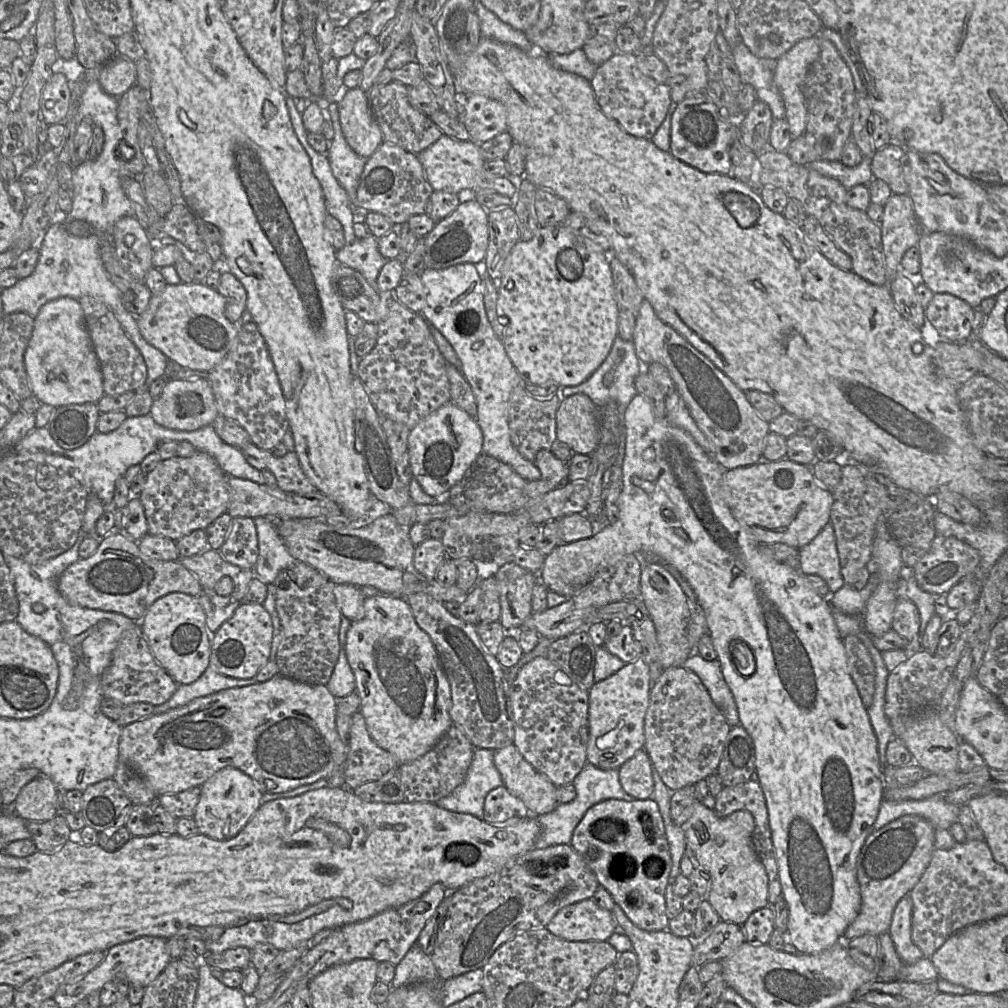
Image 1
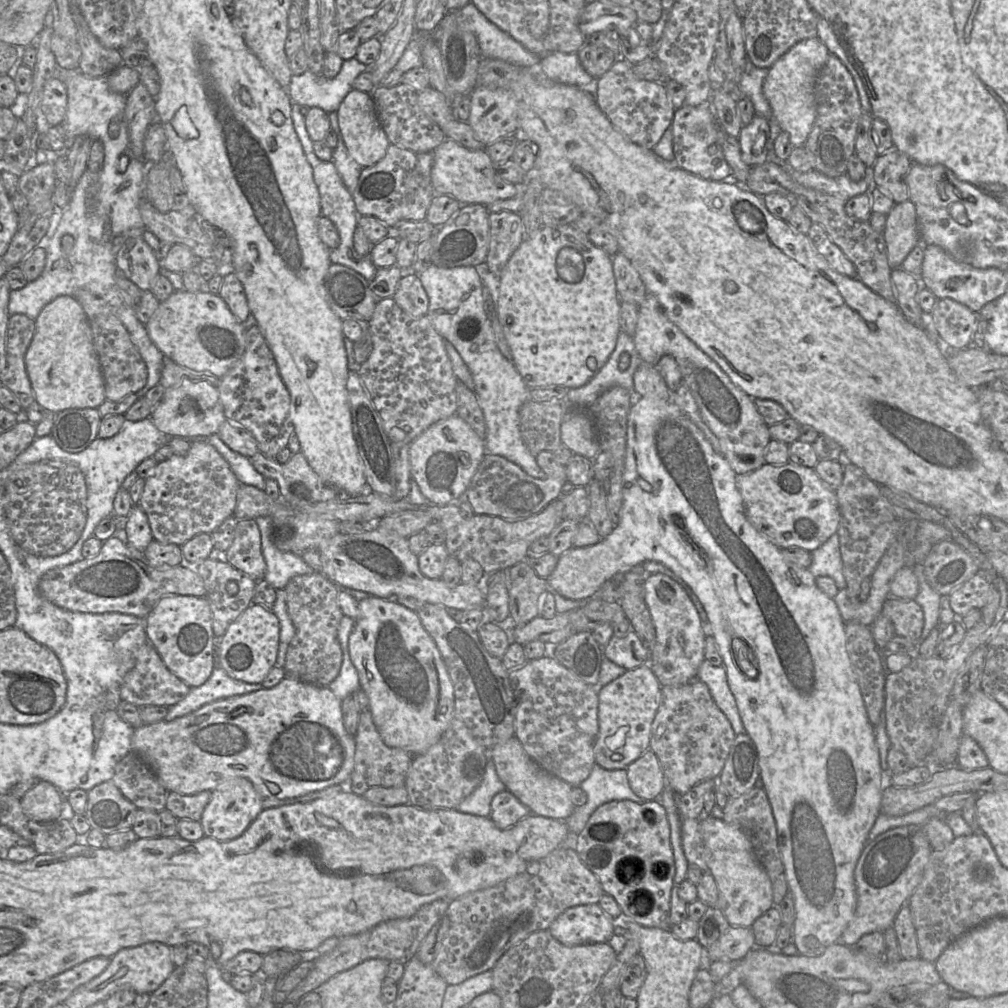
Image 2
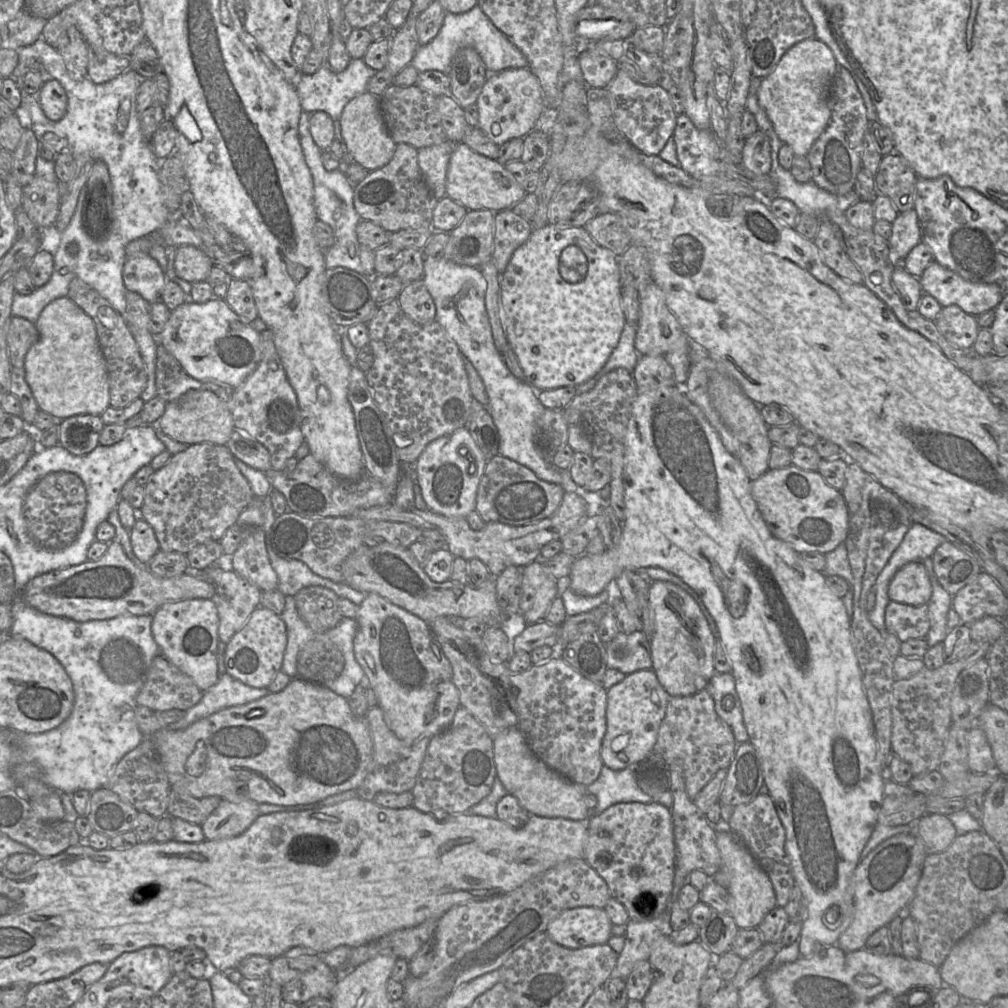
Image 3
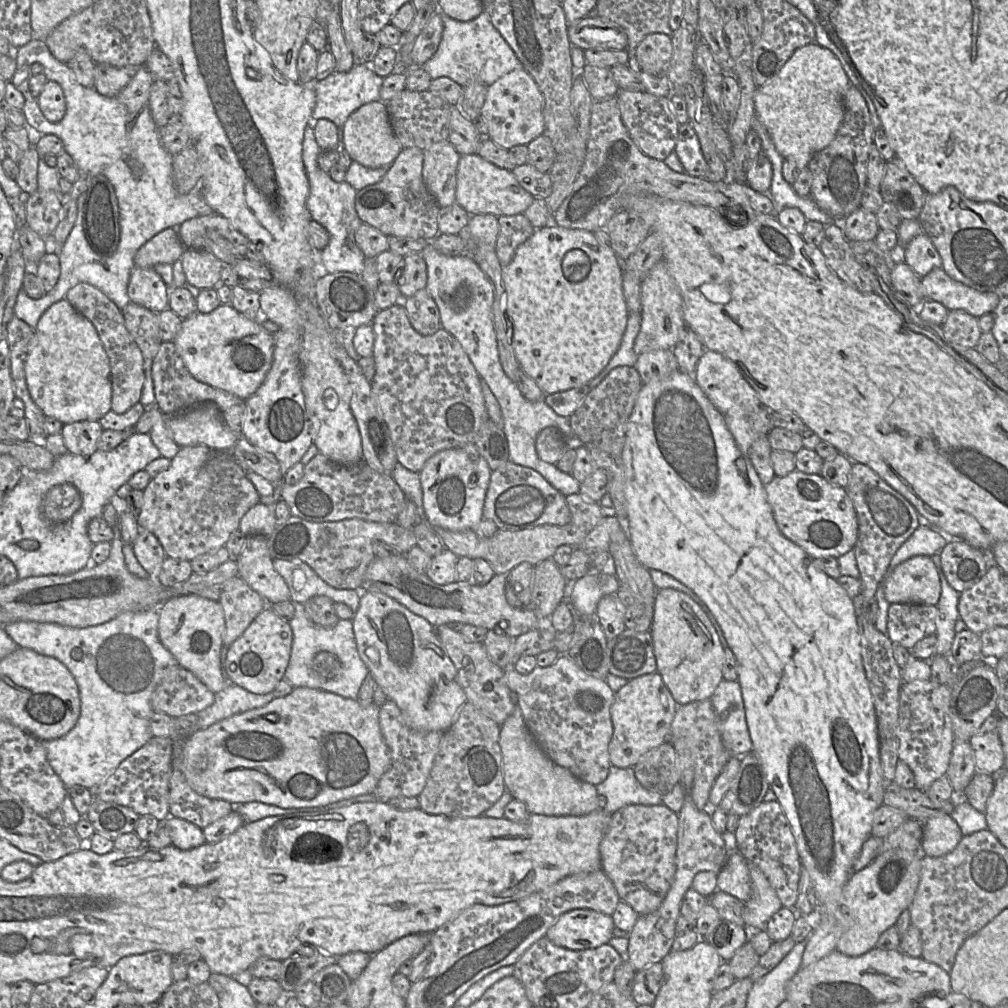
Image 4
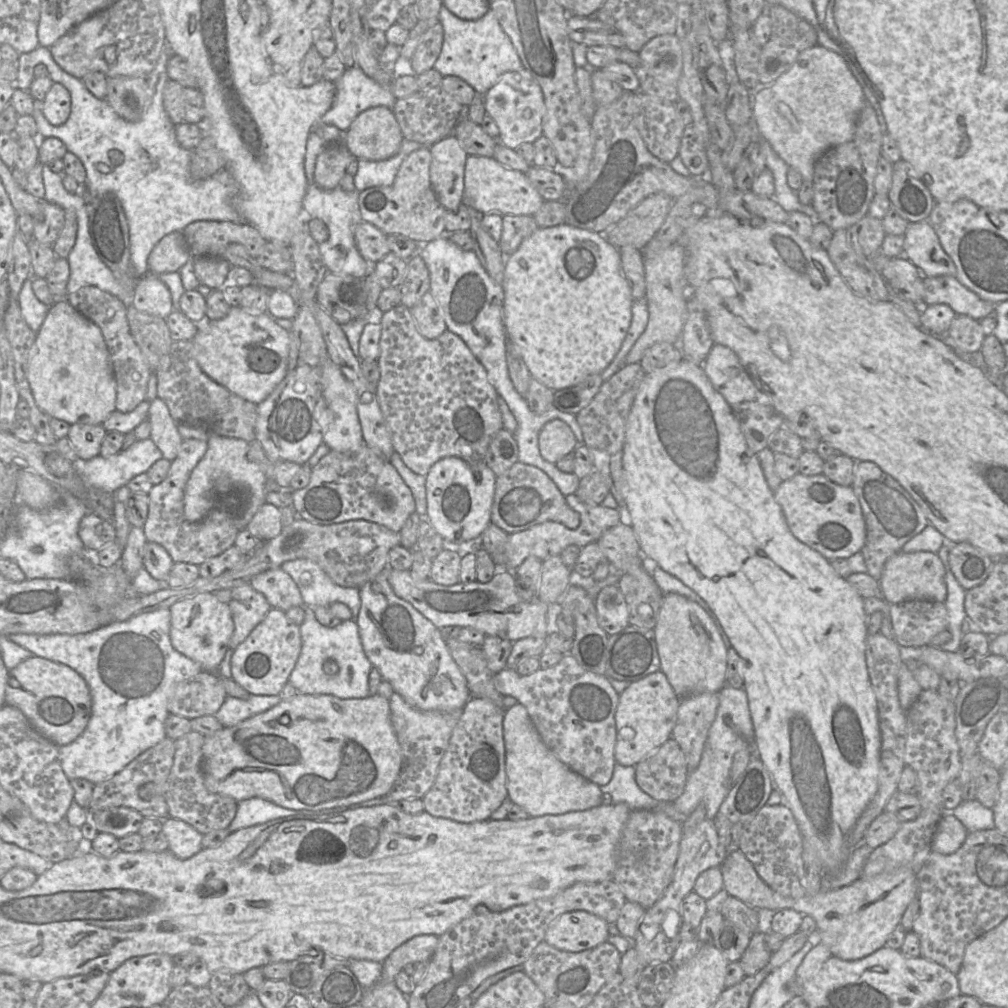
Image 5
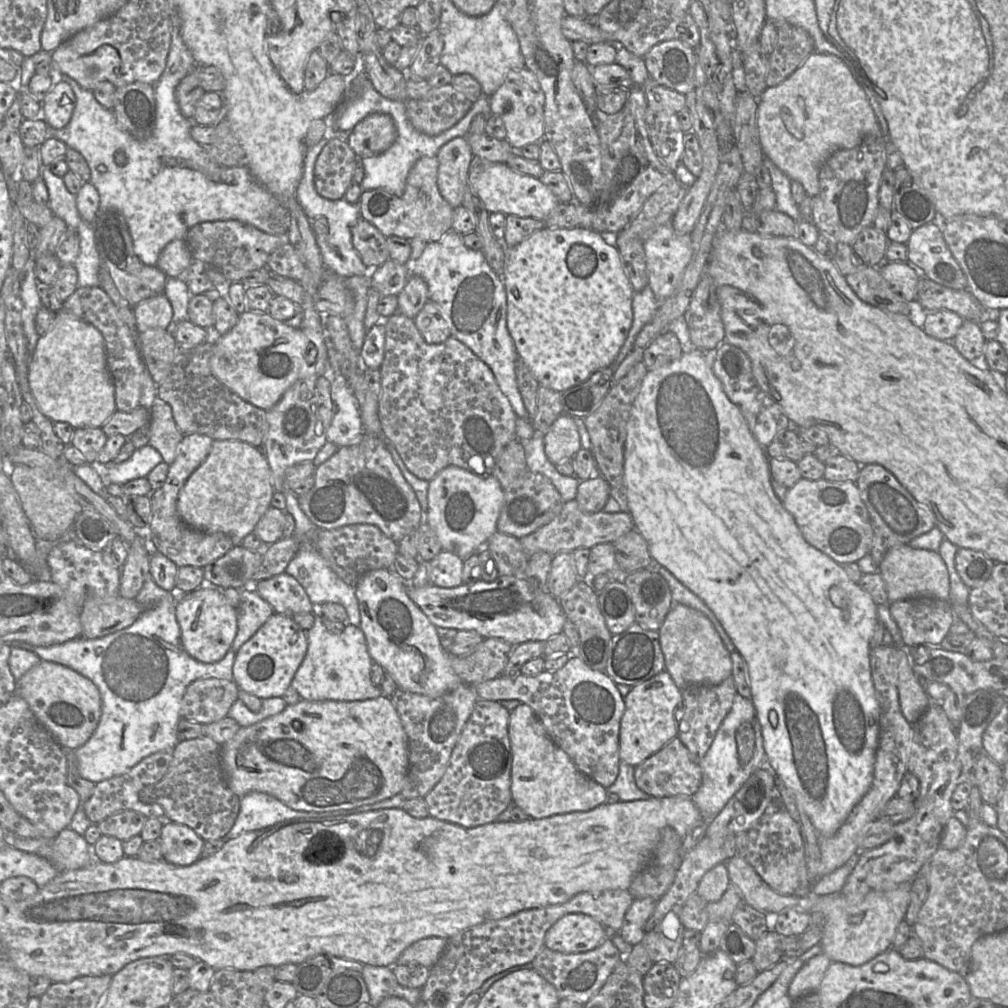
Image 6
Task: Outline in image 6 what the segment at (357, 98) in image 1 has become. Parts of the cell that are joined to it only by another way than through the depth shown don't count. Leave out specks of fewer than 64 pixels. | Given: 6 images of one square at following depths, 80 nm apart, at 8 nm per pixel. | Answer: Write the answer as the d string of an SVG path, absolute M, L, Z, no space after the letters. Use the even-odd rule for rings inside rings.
M372 113L351 131L348 144L358 158L377 156L386 151L396 140L397 131L392 117Z

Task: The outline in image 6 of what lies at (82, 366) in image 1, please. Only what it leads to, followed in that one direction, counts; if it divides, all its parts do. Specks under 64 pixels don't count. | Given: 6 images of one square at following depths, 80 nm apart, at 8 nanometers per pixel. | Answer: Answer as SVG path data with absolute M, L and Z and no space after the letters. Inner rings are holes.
M64 307L56 313L49 331L38 339L30 356L28 383L42 413L52 422L66 422L74 429L102 428L117 410L103 335Z

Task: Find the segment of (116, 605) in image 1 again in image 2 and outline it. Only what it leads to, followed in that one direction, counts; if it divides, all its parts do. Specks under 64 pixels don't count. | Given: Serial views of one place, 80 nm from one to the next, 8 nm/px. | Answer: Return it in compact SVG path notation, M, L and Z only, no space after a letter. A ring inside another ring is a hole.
M110 537L102 542L100 552L92 558L81 560L56 568L45 573L38 583L38 590L42 597L62 609L82 613L123 613L144 618L153 610L155 605L169 595L205 596L206 588L198 573L183 563L168 568L154 568L147 563L142 552L117 537Z

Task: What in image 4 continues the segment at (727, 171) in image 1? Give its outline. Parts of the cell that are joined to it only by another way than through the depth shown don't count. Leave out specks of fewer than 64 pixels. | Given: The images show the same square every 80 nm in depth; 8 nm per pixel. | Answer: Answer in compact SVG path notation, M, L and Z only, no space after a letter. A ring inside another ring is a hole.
M690 122L679 124L675 152L686 174L698 178L709 178L709 166Z

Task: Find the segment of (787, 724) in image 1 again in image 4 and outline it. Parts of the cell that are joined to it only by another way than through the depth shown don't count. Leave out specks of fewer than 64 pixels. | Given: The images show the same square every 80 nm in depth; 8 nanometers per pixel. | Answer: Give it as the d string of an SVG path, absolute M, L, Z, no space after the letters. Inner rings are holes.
M679 370L673 374L668 379L653 381L651 383L645 384L642 386L641 390L638 393L634 409L630 415L628 424L627 424L627 432L625 437L625 445L622 453L623 460L623 470L625 475L625 498L626 498L626 509L627 509L627 518L618 519L621 525L621 529L626 533L628 539L630 540L632 549L639 560L639 562L649 569L656 569L663 573L666 573L689 589L691 589L697 596L701 598L701 600L707 605L715 619L719 623L725 639L728 643L729 648L732 650L736 660L737 660L737 671L738 678L737 681L741 686L746 722L750 734L750 738L753 744L753 750L757 753L760 758L766 779L770 788L773 790L777 797L777 801L781 805L784 813L788 819L790 824L792 833L794 835L797 851L800 857L800 861L802 867L808 872L811 880L814 883L816 893L819 898L819 914L820 914L820 922L818 926L813 930L811 935L806 940L805 951L802 956L801 967L809 966L823 957L827 956L829 953L836 950L836 945L841 937L841 924L839 920L835 917L835 913L837 909L840 907L840 898L842 895L843 887L848 882L851 874L853 873L853 864L859 856L862 846L864 842L871 836L873 819L876 810L883 804L884 799L884 791L885 791L885 781L882 773L882 766L880 761L880 746L879 746L879 737L877 730L877 719L874 708L874 703L872 699L872 694L870 691L870 687L868 684L868 680L866 678L865 669L862 662L861 656L861 645L860 645L860 635L858 632L858 624L857 618L855 614L855 609L853 605L853 600L848 596L846 591L839 585L836 579L830 577L822 570L820 570L816 565L814 558L809 556L799 545L792 542L788 538L786 538L778 529L777 524L774 520L772 508L768 503L765 486L761 482L754 466L748 457L743 456L739 448L737 447L735 440L727 428L723 415L715 408L715 406L709 401L709 399L705 396L702 390L698 387L694 380L694 376L689 376L680 372Z

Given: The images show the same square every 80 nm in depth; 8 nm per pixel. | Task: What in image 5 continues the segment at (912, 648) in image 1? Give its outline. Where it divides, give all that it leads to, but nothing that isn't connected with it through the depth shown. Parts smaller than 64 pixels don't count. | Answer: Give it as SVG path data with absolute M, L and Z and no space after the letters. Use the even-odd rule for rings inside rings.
M908 600L890 605L893 638L900 647L920 647L948 629L944 602Z

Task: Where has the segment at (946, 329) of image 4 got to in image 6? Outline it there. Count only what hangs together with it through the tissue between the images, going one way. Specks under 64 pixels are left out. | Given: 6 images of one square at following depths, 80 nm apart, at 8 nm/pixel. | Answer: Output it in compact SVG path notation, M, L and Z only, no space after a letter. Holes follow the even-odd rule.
M964 320L950 342L965 359L971 362L981 361L987 343L982 334L981 324L970 320Z

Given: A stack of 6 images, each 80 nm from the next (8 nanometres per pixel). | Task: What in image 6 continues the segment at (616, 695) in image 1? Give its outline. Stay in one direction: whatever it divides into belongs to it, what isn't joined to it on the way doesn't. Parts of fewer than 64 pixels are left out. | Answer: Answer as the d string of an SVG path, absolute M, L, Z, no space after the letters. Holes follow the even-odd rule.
M662 671L631 688L624 698L625 711L620 723L619 755L621 761L638 766L677 737L683 693L667 671Z

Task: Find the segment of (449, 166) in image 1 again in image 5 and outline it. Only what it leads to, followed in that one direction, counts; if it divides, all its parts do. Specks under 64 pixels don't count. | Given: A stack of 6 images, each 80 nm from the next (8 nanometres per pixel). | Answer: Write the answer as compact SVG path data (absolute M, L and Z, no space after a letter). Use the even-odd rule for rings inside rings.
M469 156L464 170L464 202L467 206L483 213L533 216L542 206L544 199L520 171L505 167L494 158Z

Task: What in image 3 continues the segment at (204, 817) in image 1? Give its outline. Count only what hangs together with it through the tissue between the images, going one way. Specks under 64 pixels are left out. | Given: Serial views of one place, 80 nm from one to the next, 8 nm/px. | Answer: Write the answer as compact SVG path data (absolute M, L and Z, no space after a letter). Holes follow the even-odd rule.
M222 799L201 827L207 840L232 838L247 830L259 815L259 803L254 800L235 803Z

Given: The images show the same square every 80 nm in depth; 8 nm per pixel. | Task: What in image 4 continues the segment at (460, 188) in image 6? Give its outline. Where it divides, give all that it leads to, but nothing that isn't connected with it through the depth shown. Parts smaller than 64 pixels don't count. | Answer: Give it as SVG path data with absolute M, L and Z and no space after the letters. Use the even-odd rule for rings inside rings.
M442 140L424 151L423 181L439 207L456 203L456 174L461 155L449 140Z

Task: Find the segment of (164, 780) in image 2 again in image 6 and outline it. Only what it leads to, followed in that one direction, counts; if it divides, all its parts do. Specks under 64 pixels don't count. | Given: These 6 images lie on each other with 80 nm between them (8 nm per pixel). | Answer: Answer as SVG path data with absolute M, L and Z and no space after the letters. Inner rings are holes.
M380 695L377 698L356 701L308 701L301 699L258 723L241 727L235 736L222 745L221 759L226 782L229 788L242 797L250 792L270 794L294 810L306 812L333 812L350 810L363 805L374 804L400 794L408 770L408 738L394 704L389 697Z

